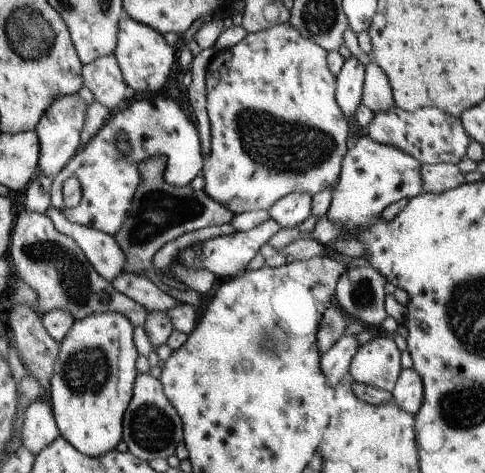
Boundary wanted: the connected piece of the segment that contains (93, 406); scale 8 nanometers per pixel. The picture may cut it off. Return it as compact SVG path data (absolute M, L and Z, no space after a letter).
M114 312L91 313L75 319L66 330L49 379L48 403L61 435L75 450L88 457L99 457L115 449L122 440L122 418L132 395L137 351L133 345L134 326L125 316Z

